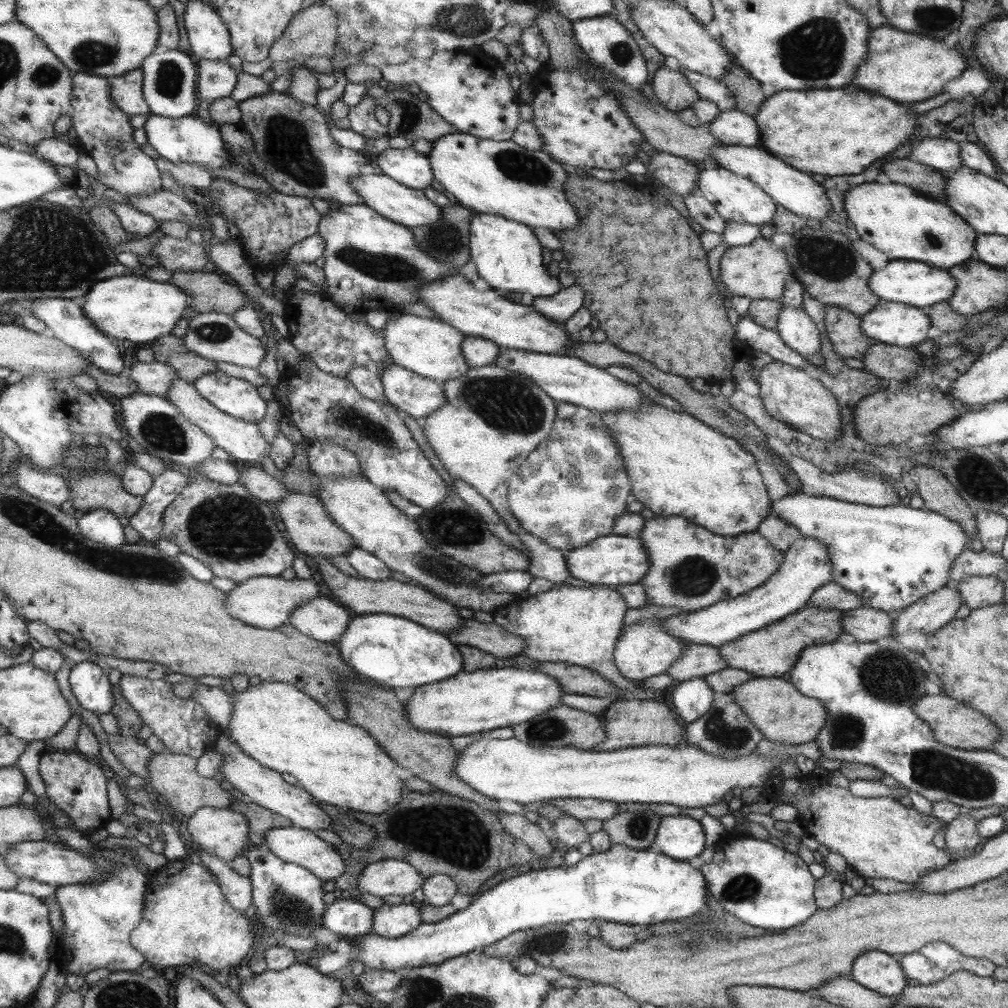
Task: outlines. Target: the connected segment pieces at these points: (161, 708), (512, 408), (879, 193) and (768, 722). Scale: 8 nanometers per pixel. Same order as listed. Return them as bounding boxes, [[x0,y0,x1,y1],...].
[[117,674,222,758],[420,365,569,586],[836,181,976,271],[731,677,828,744]]

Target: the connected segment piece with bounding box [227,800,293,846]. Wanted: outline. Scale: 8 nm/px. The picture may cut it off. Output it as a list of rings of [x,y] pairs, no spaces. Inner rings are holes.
[[[237,800],[231,802],[227,808],[235,809],[247,819],[249,846],[263,845],[267,830],[293,826],[292,822],[287,818],[283,818],[283,816],[279,816],[251,801],[242,802]]]

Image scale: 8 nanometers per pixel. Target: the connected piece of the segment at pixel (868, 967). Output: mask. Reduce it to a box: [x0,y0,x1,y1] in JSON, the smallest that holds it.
[851,950,905,997]

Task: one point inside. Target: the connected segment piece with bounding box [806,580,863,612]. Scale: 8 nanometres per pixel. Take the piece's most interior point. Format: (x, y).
(831, 596)

